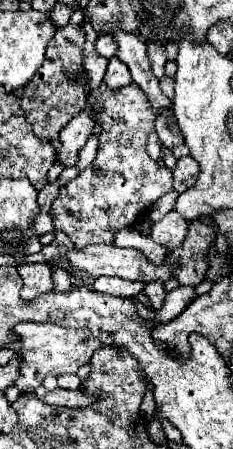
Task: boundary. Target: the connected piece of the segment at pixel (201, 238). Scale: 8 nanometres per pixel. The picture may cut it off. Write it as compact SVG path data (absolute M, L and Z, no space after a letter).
M192 220L190 222L190 228L188 228L188 234L186 234L184 242L176 250L170 250L170 254L168 254L168 258L180 258L180 270L176 270L176 280L180 284L196 286L196 284L200 284L206 278L206 270L208 270L206 256L208 256L208 248L214 242L214 238L216 238L216 234L214 234L212 228L208 228L200 220Z

